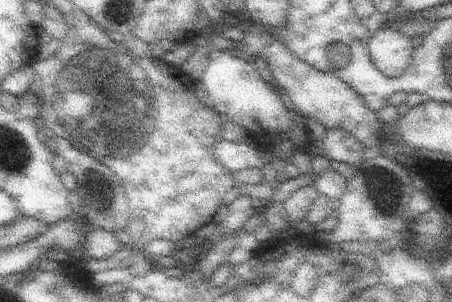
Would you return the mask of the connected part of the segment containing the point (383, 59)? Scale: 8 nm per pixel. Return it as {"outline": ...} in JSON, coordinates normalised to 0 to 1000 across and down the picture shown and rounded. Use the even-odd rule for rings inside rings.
{"outline":[[[841,93],[814,139],[823,209],[856,258],[883,258],[898,242],[916,189],[909,129],[876,96]]]}

